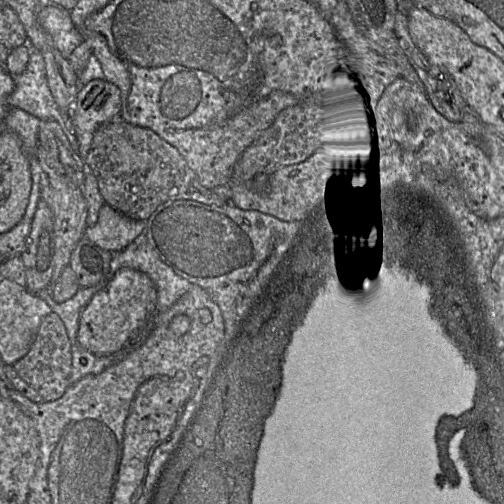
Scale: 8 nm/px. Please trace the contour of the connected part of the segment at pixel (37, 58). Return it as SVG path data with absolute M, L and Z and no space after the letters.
M31 48L27 67L14 78L14 82L15 89L9 96L9 106L20 108L41 121L56 121L65 132L73 151L78 154L78 141L71 120L52 96L47 82L45 61L37 49Z

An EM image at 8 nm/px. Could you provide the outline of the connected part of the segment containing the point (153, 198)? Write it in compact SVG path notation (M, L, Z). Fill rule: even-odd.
M121 115L95 131L85 167L97 179L105 203L133 219L146 221L158 206L169 200L194 200L217 206L232 203L203 186L175 147L151 129L126 122Z

